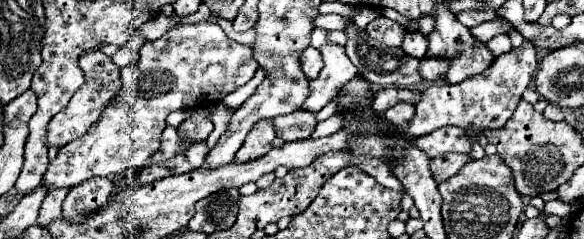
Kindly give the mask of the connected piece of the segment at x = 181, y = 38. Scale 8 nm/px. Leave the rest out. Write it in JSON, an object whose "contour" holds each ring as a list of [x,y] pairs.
{"contour":[[[196,23],[196,25],[178,25],[168,31],[164,37],[156,41],[146,41],[140,49],[140,59],[130,67],[122,69],[122,89],[116,97],[124,105],[108,107],[104,117],[84,137],[64,145],[56,159],[48,163],[48,169],[42,177],[42,183],[48,191],[54,189],[72,189],[92,177],[110,177],[128,169],[142,169],[146,167],[148,159],[160,147],[160,135],[166,127],[166,117],[178,109],[194,109],[198,105],[214,105],[222,101],[228,93],[236,91],[238,87],[246,85],[256,73],[256,61],[252,61],[252,49],[248,45],[236,43],[214,23]]]}

